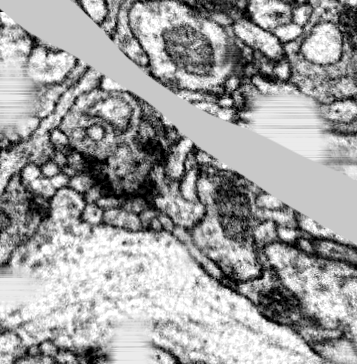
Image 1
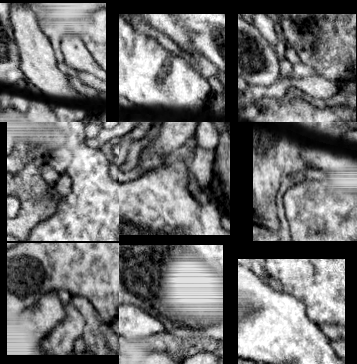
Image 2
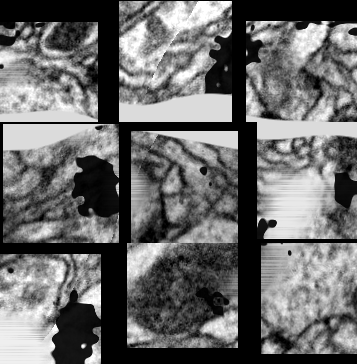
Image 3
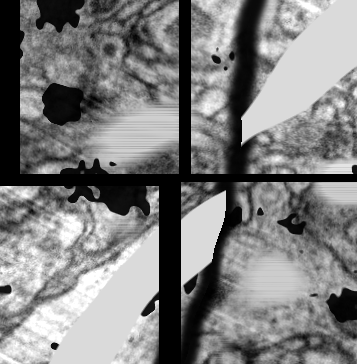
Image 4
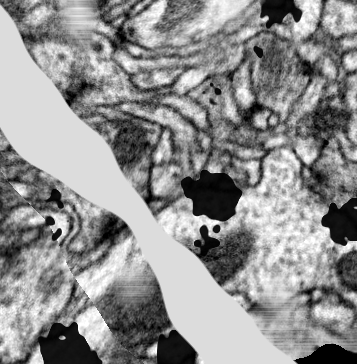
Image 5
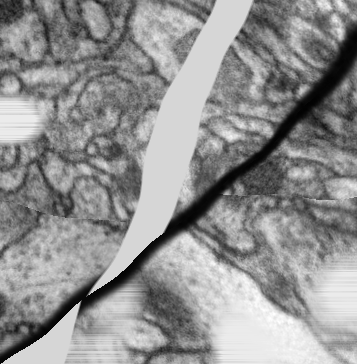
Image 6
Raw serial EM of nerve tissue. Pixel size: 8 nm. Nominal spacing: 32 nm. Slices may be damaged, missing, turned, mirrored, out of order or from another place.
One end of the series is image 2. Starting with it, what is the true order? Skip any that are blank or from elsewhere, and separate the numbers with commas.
2, 3, 5, 4, 6, 1

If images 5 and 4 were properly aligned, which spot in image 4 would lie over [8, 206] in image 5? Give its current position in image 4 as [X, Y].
[35, 160]

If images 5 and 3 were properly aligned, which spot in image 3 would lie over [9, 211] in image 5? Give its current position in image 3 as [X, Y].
[9, 230]

